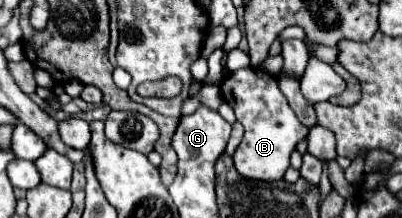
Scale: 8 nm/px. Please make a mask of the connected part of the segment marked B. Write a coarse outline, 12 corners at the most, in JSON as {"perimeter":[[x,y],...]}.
{"perimeter":[[259,67],[221,83],[245,135],[239,175],[279,181],[309,129]]}

